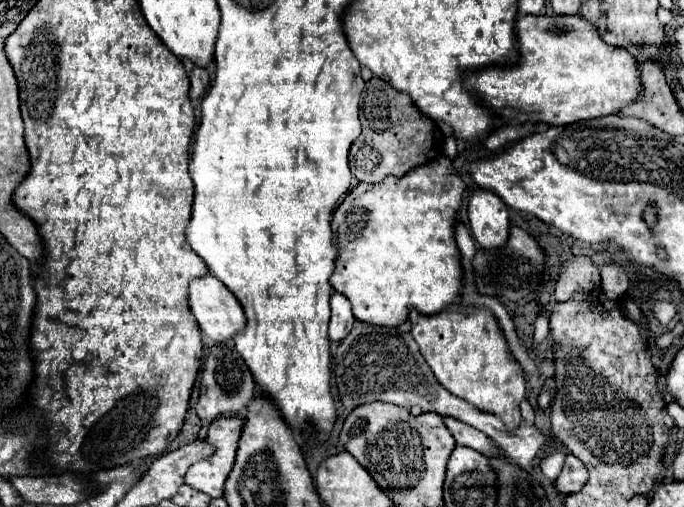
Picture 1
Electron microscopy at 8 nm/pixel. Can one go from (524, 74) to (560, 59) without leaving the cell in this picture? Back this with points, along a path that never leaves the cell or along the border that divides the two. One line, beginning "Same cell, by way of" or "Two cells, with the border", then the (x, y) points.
Same cell, by way of (529, 72)

